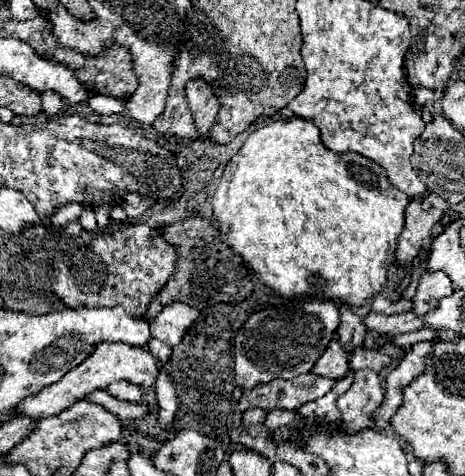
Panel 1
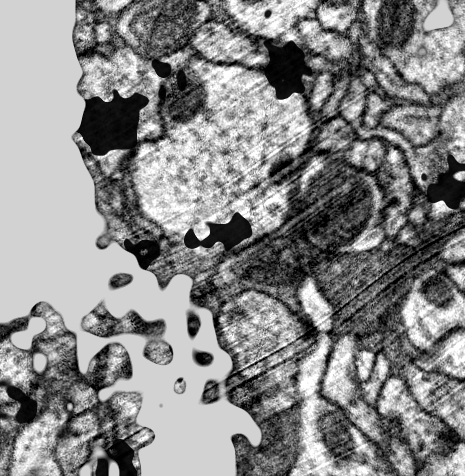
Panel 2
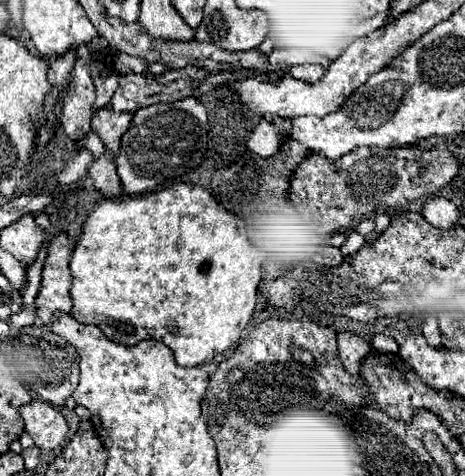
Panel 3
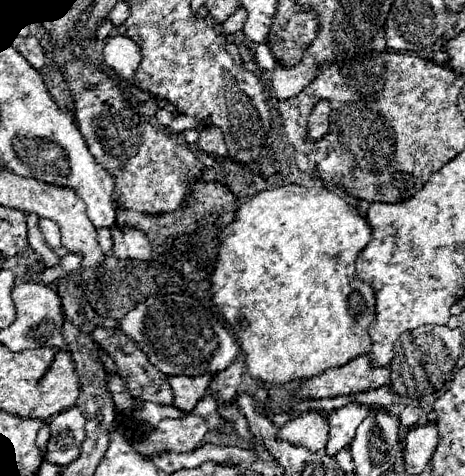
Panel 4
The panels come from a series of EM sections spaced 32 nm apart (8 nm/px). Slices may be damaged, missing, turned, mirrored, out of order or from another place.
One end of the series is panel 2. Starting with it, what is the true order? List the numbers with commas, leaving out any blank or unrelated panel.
2, 1, 4, 3

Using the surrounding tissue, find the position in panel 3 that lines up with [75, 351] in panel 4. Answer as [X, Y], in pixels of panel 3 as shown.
[186, 45]

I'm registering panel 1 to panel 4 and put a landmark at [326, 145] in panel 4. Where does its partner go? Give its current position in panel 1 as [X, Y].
[222, 111]

